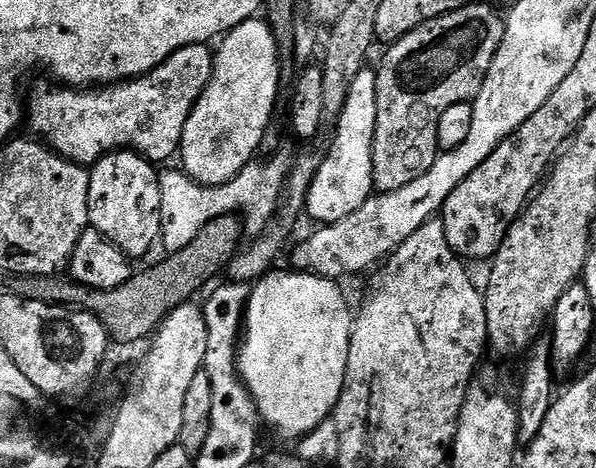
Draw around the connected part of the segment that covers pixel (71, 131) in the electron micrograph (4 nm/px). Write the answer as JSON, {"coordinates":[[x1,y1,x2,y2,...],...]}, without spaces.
{"coordinates":[[195,43,178,49,162,65,149,75,129,79,123,83,96,85,91,89,73,89,67,85,44,87,32,100,26,103,26,123,32,126,31,134,47,143,53,151,59,151,76,163,94,165,105,155,121,149,140,152,153,161,175,156,184,137,186,123,195,105,212,81,214,51,208,43]]}

